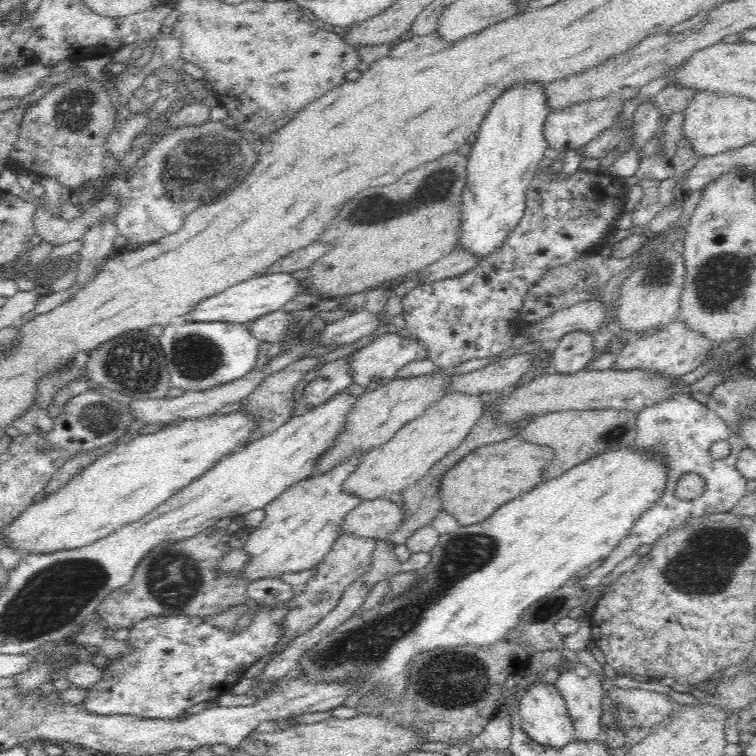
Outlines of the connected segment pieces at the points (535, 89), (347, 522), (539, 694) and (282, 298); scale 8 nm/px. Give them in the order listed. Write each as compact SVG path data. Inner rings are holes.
M521 83L504 92L492 104L476 132L477 139L468 157L467 179L462 191L462 227L458 248L475 254L481 260L494 254L504 244L509 232L518 227L525 214L528 187L535 177L539 162L546 158L549 147L543 130L546 118L552 111L548 107L544 88L546 86L540 83Z
M387 498L363 500L360 506L344 517L341 532L362 538L385 539L402 522L401 503Z
M539 679L527 687L520 701L521 727L532 741L552 748L564 748L574 739L572 717L568 713L566 701L552 683L541 683Z
M290 273L256 276L237 285L229 286L214 296L204 298L196 310L184 314L186 322L245 322L256 320L265 314L281 309L293 296L304 293L304 284Z

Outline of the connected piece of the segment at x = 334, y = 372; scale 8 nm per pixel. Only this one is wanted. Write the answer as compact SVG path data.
M349 355L317 369L314 380L307 383L303 390L301 402L316 407L326 403L344 388L352 387L351 361Z

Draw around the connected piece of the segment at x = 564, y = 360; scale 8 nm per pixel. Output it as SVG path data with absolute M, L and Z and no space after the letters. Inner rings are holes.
M586 331L566 333L553 345L552 371L573 373L582 370L596 357L594 334Z

